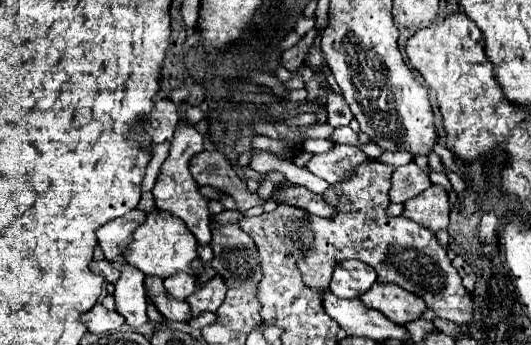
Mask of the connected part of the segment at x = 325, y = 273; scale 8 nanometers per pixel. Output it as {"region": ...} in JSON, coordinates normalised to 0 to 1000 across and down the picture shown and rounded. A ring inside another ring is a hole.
{"region":[[[684,470],[661,522],[627,533],[608,574],[635,603],[631,632],[582,626],[593,701],[586,730],[563,759],[571,817],[593,841],[620,841],[627,777],[635,759],[672,748],[710,783],[710,817],[751,823],[778,852],[789,852],[804,893],[823,916],[853,928],[864,945],[883,939],[891,922],[891,864],[872,835],[868,800],[849,765],[842,725],[827,713],[819,678],[770,632],[733,632],[725,603],[733,597],[733,510],[744,487],[714,470]]]}

